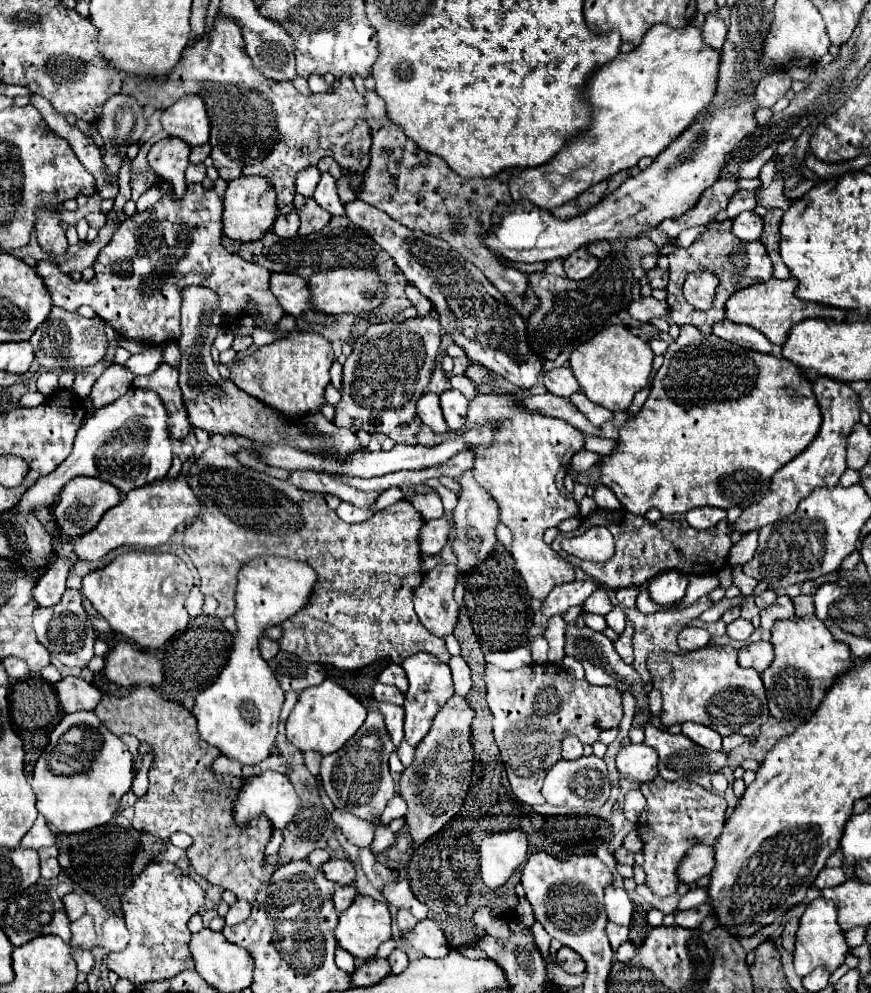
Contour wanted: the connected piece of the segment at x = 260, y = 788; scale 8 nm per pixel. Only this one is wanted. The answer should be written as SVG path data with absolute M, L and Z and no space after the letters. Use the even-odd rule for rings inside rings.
M264 772L248 778L236 798L236 820L244 826L258 812L266 812L272 826L284 830L298 810L298 794L288 780L278 772Z

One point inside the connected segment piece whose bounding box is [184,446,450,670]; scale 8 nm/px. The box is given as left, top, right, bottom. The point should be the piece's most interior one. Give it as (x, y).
(360, 612)

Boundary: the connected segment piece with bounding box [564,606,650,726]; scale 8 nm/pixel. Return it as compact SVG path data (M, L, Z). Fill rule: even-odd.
M574 606L564 614L564 620L568 624L568 628L566 628L566 654L580 660L580 664L586 670L586 680L590 684L617 687L621 692L630 690L638 700L634 726L646 726L648 718L650 718L650 710L648 710L648 698L646 698L646 692L644 692L644 684L642 684L638 672L632 666L628 666L624 660L620 660L612 642L604 634L588 628L588 626L576 626L576 618L580 616L580 612L582 612L582 606Z

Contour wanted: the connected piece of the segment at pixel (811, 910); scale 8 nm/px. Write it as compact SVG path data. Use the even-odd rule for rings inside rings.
M816 898L806 908L806 912L800 918L800 928L796 932L796 948L794 948L794 968L798 976L810 974L818 966L828 966L828 972L834 972L846 960L852 948L846 944L844 930L838 926L836 920L838 920L836 906L826 898Z

